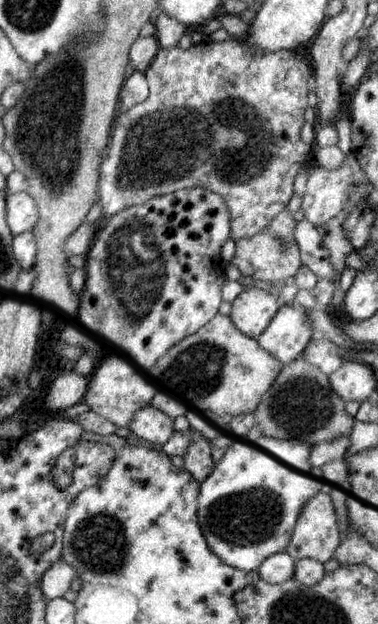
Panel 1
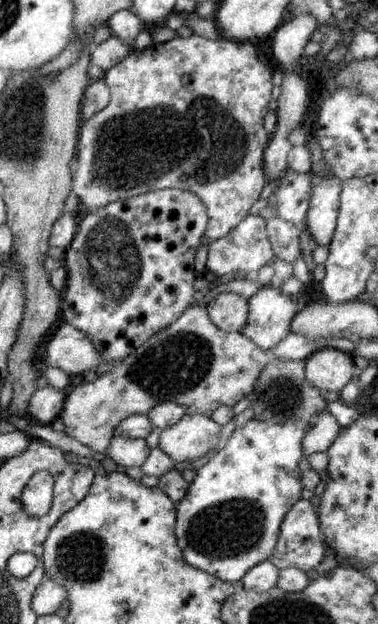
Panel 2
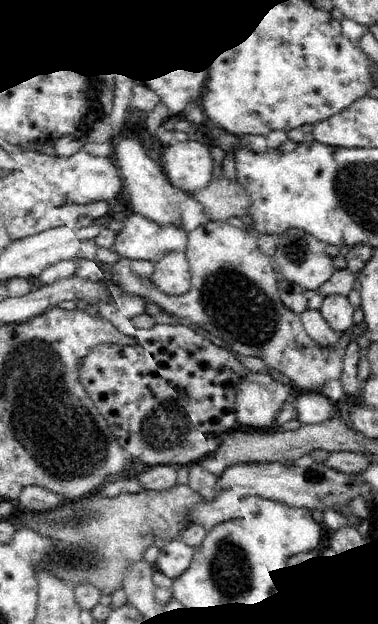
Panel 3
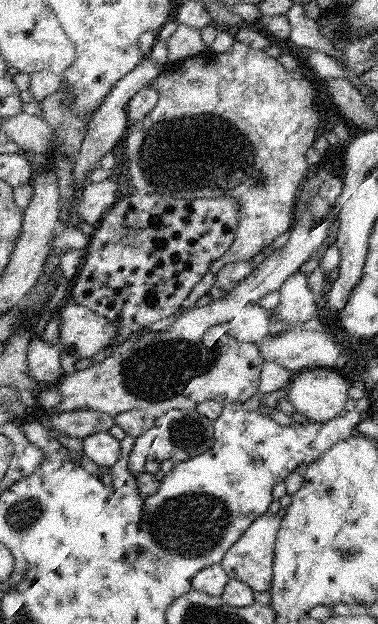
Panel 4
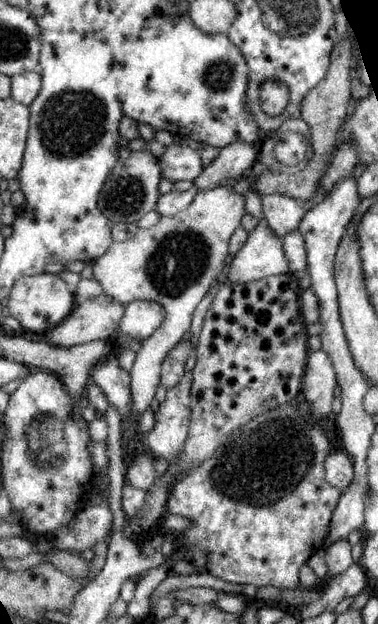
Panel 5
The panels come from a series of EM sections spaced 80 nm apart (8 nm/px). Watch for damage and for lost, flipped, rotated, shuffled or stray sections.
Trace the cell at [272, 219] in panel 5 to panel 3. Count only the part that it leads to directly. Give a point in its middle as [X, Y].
[311, 408]

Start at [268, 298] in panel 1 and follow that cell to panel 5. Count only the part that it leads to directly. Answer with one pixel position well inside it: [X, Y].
[141, 317]

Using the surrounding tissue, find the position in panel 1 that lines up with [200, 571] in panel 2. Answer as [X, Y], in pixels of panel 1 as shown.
[219, 557]

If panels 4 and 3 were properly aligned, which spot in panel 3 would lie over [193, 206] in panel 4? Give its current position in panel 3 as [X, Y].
[97, 395]

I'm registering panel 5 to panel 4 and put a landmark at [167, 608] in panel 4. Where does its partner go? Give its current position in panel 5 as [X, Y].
[50, 39]

